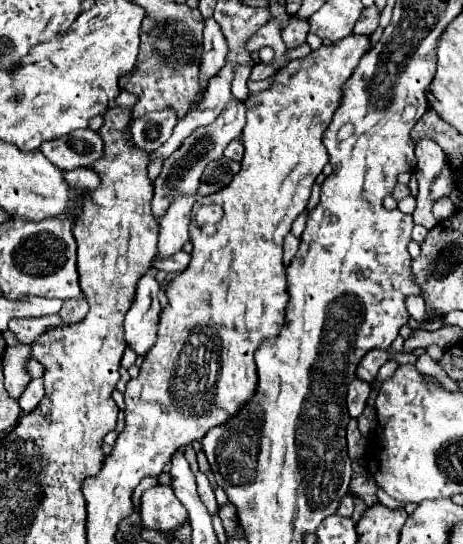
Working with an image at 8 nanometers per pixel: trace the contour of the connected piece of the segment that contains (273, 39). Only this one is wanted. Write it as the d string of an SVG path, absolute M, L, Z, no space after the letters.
M270 18L266 22L266 26L262 26L252 36L252 40L248 40L248 50L254 52L254 50L260 50L262 46L272 46L274 48L274 58L282 60L284 54L286 54L286 48L284 48L284 42L282 42L280 34L282 34L282 24L276 18Z

